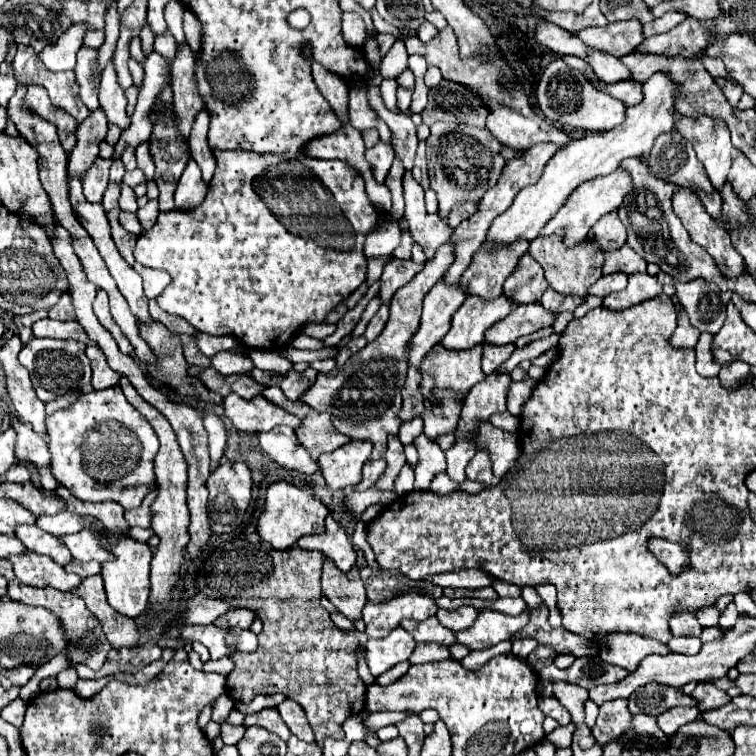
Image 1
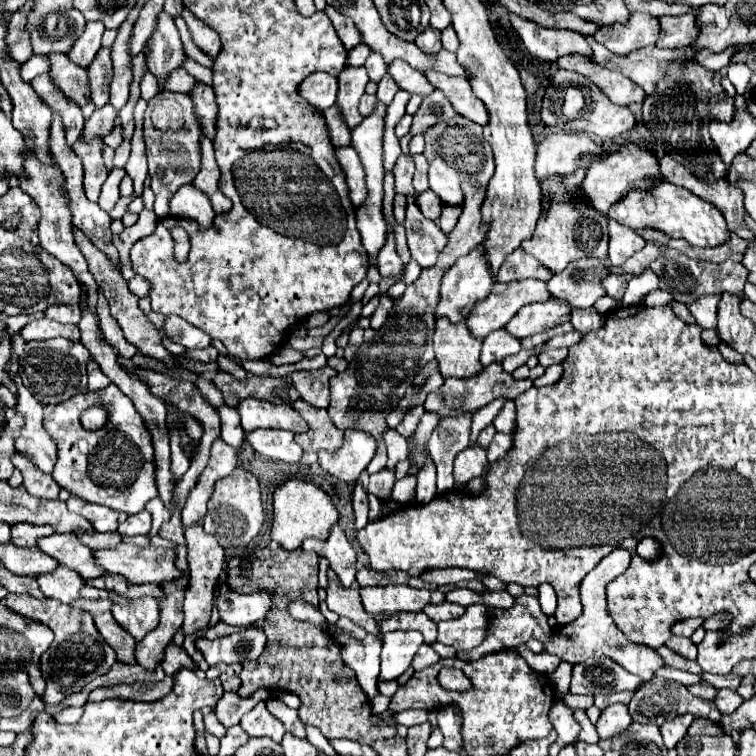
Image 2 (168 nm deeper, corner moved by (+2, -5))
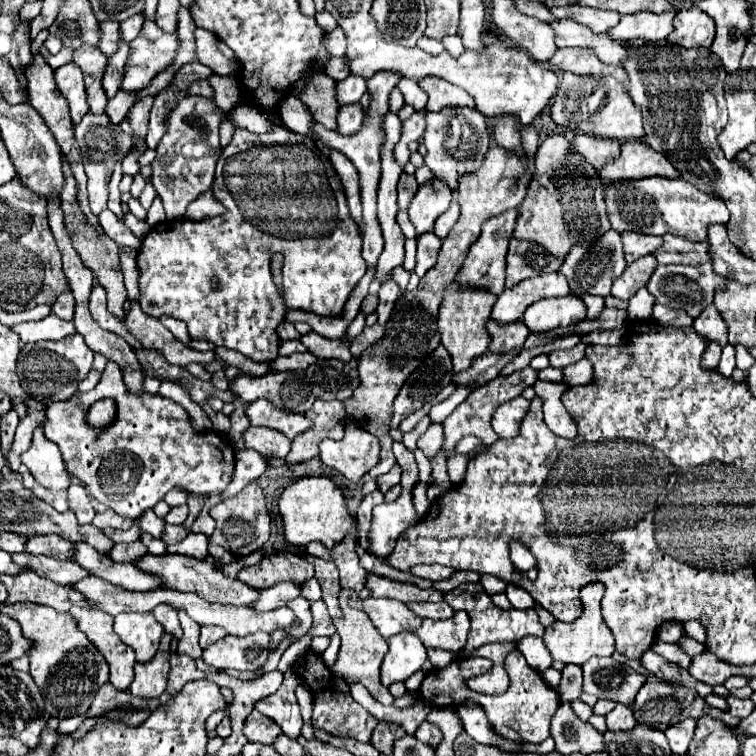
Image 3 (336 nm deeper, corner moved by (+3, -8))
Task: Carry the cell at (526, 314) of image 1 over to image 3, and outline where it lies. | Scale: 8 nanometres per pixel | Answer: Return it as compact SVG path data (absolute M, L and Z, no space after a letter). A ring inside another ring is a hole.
M567 295L533 303L523 313L521 321L531 333L547 333L561 325L575 325L585 319L585 305L579 297Z

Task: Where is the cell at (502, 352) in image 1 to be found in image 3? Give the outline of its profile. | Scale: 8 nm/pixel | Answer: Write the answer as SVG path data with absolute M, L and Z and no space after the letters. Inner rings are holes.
M487 323L487 331L491 335L491 345L489 351L491 353L509 353L513 349L523 347L529 331L527 327L523 327L523 323L509 323L507 327L499 327L495 323Z

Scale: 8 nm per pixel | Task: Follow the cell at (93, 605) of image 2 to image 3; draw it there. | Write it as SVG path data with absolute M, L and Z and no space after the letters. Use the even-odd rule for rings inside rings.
M71 607L69 611L79 621L79 629L95 643L95 647L101 651L101 655L107 659L111 677L109 681L117 689L127 689L133 679L133 665L135 665L135 653L131 647L127 647L119 635L113 631L113 617L91 609L91 607Z

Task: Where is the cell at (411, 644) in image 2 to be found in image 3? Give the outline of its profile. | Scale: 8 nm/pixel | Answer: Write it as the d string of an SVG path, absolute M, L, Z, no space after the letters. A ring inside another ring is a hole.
M403 631L387 639L389 651L381 665L381 683L389 687L395 681L405 681L409 675L421 669L427 659L427 649L415 633Z

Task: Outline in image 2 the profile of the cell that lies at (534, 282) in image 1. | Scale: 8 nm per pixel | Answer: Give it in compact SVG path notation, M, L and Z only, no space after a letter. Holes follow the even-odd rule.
M516 248L512 254L506 256L496 278L498 282L512 282L512 280L524 280L524 278L538 278L548 282L552 278L552 272L540 266L540 262L534 256L528 256L522 248Z

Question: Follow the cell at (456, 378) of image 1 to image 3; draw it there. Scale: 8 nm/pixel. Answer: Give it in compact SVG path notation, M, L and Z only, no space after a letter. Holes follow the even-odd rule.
M451 283L447 287L443 303L439 307L437 325L439 325L439 333L441 333L441 345L449 351L449 355L453 359L453 373L469 369L479 355L487 353L491 337L489 337L485 325L489 321L491 307L493 307L495 299L497 297L491 295L491 293L471 291L471 289L459 287L457 283Z

